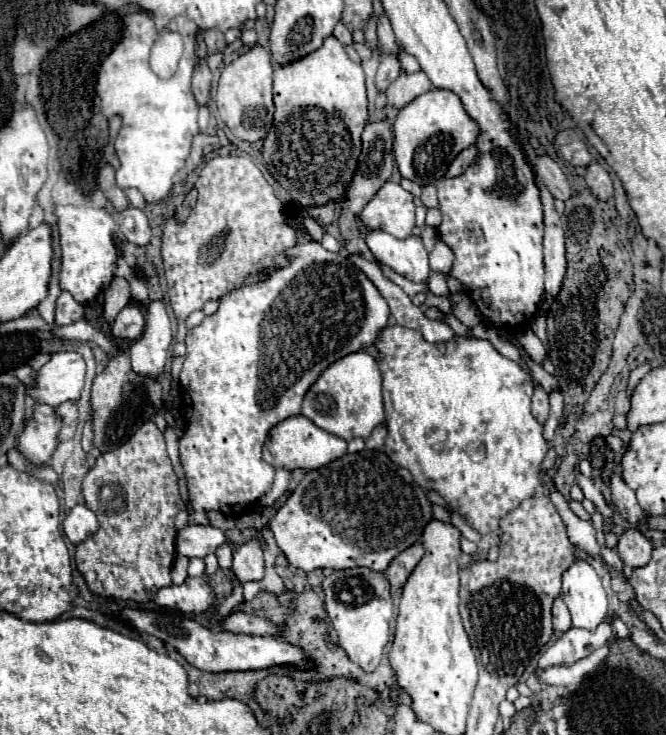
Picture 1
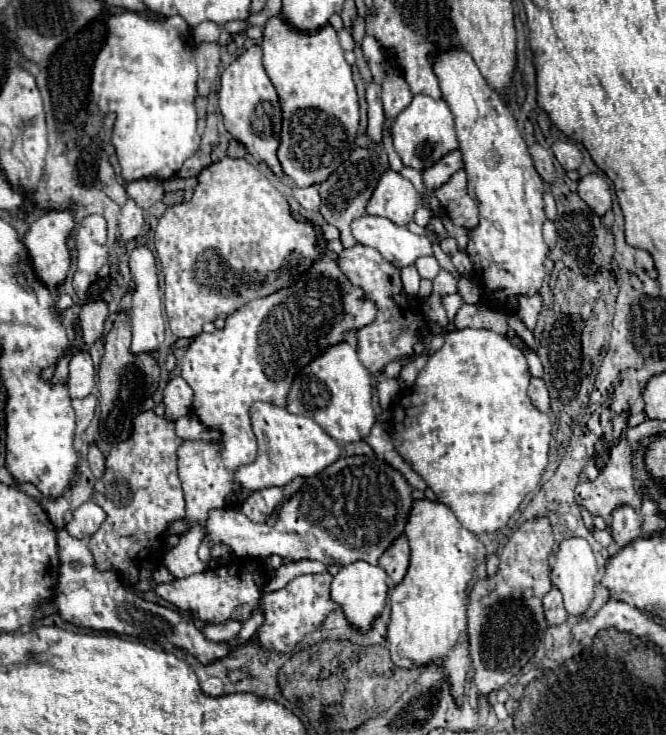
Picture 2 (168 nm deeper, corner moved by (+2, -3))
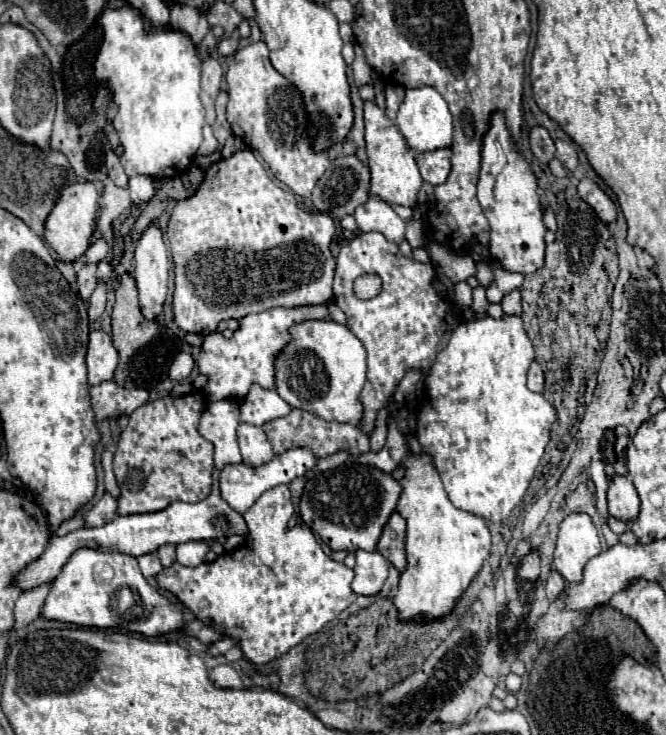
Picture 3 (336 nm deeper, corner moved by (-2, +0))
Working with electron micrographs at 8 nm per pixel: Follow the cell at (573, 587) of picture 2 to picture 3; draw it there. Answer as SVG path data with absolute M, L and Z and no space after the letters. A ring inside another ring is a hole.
M569 513L557 533L555 569L567 583L579 583L585 563L601 553L601 541L595 523L587 513Z

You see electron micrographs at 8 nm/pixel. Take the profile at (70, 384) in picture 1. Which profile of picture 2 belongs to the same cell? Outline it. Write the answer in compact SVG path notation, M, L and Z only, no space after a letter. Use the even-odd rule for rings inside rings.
M79 352L71 358L67 388L69 398L85 398L95 392L95 370L87 352Z

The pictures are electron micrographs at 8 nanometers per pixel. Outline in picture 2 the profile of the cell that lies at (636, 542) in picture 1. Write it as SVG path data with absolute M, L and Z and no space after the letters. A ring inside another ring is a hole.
M621 506L613 512L613 524L611 524L611 536L619 548L625 548L639 540L643 536L641 530L643 518L629 506Z

